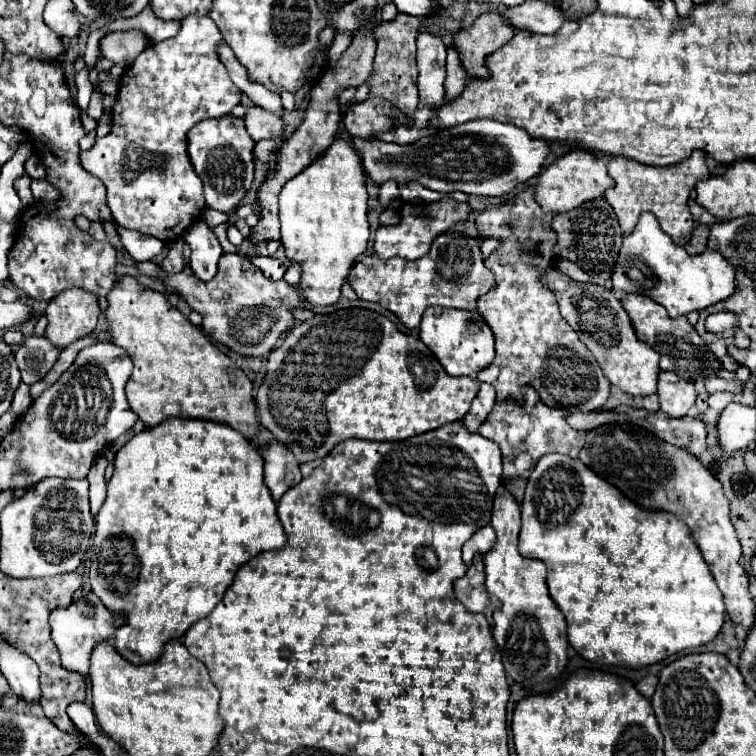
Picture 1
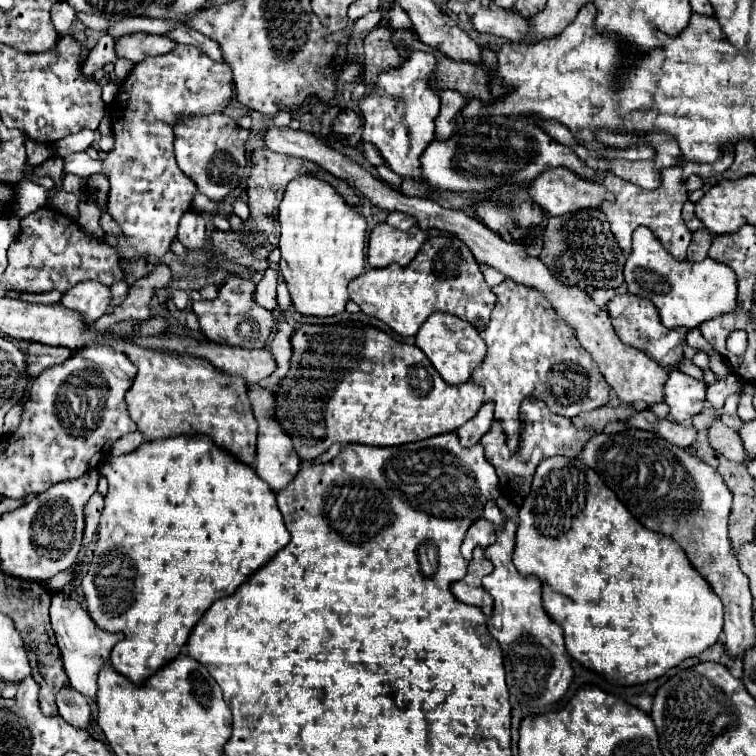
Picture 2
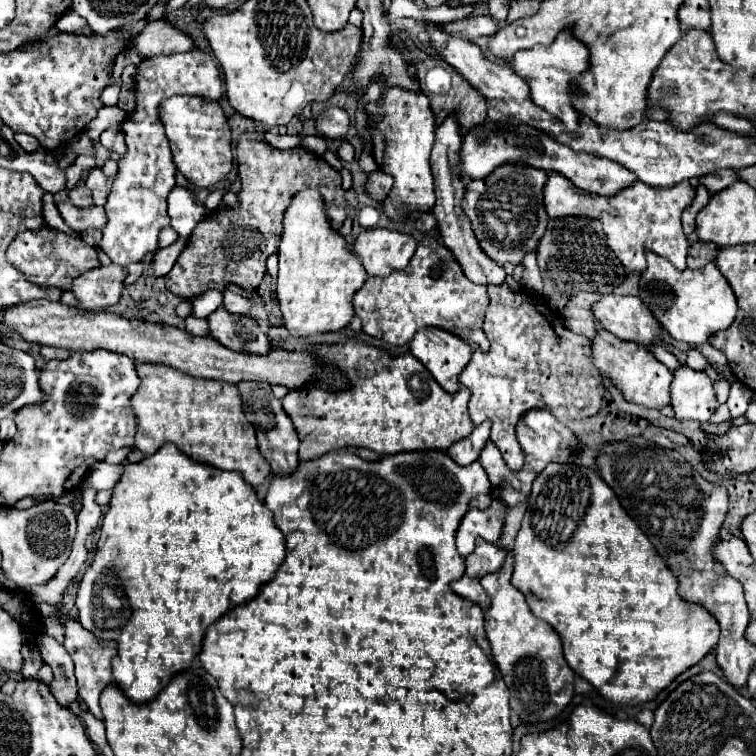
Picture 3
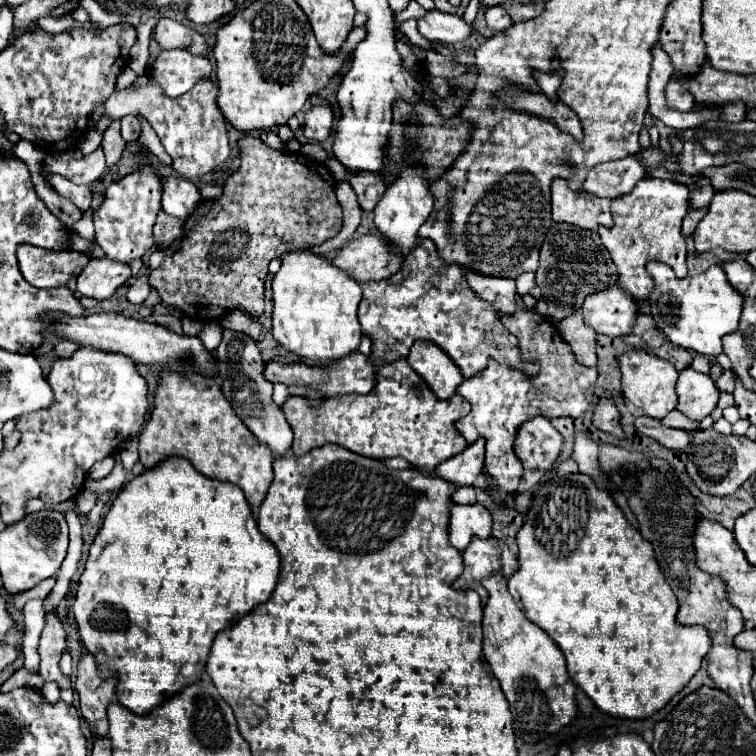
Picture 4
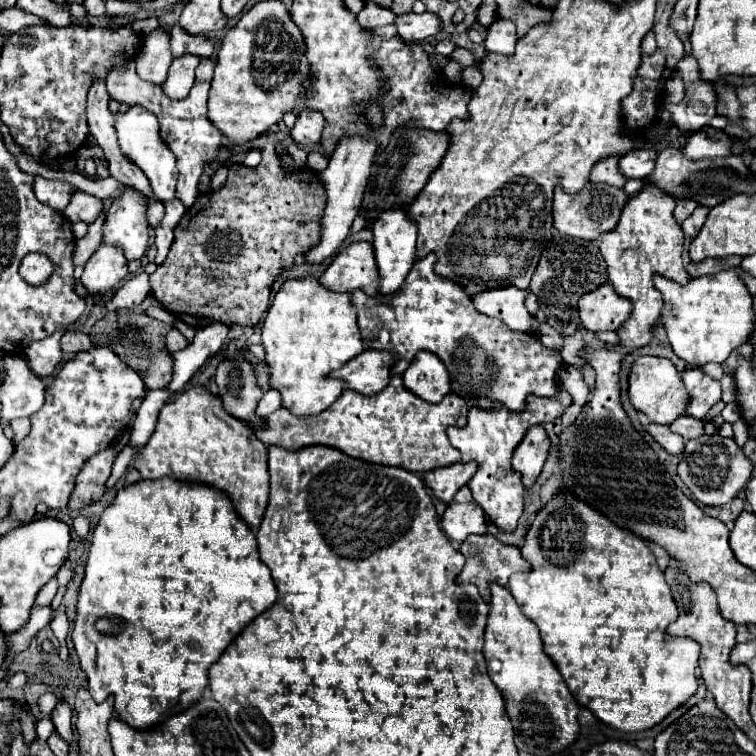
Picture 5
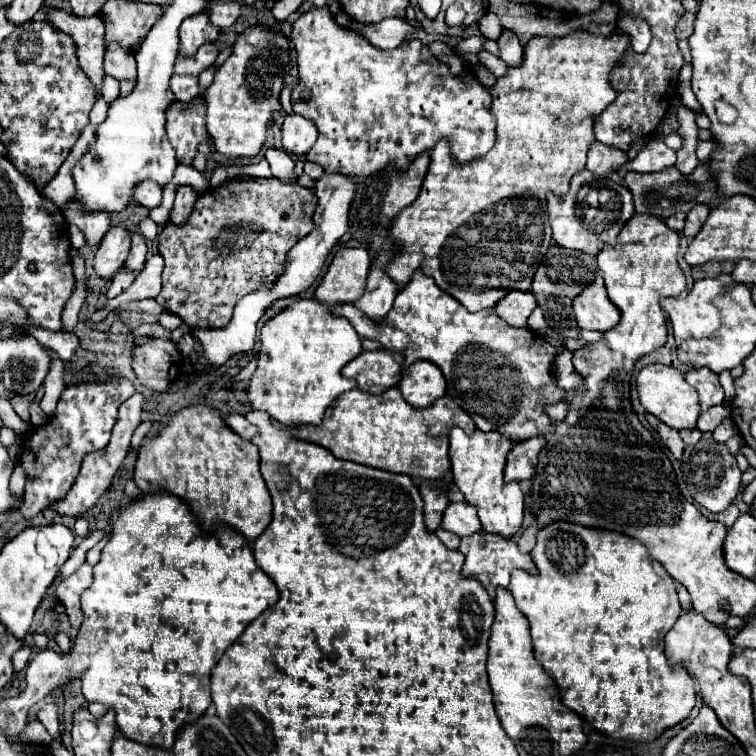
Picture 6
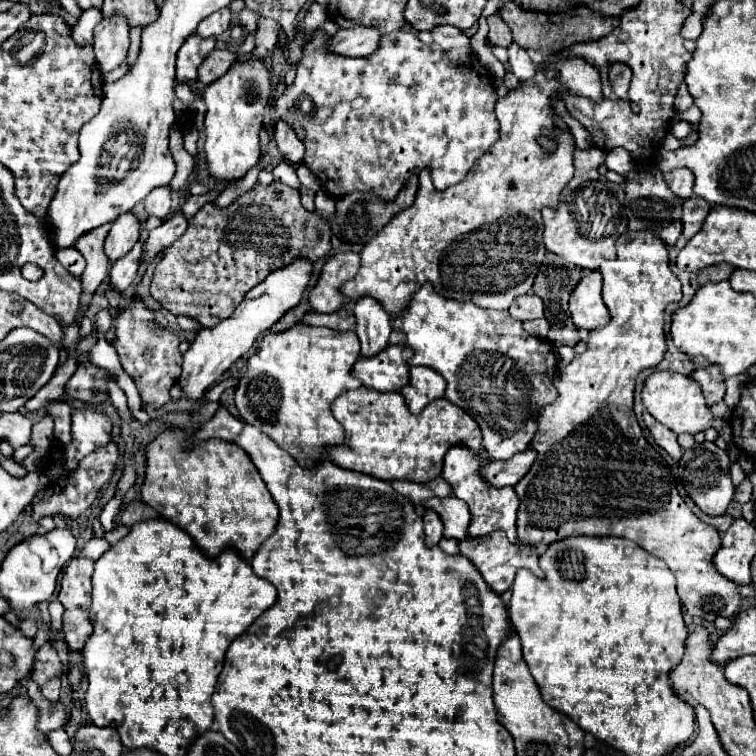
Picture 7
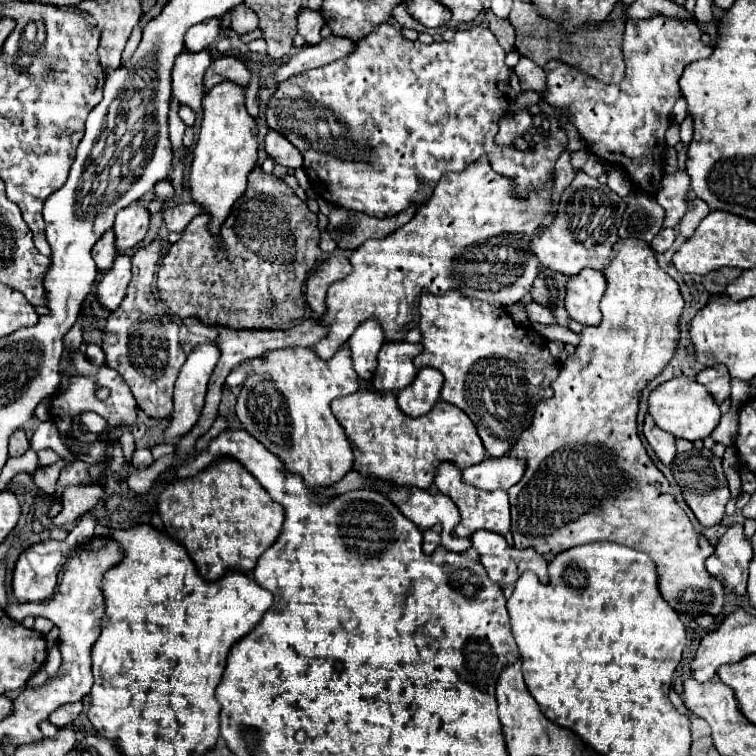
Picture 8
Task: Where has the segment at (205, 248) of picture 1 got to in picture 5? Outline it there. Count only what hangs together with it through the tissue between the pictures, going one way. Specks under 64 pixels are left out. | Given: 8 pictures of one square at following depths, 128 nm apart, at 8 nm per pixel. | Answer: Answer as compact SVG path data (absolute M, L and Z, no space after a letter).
M130 106L124 114L114 118L114 128L116 128L120 152L146 174L146 178L152 182L152 190L156 198L160 202L176 198L176 180L178 180L176 158L172 150L160 138L160 126L158 126L156 116L142 106Z

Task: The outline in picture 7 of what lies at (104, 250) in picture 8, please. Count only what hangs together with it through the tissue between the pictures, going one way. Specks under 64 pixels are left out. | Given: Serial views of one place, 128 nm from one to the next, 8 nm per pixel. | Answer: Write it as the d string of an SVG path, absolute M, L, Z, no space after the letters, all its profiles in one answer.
M104 224L104 226L96 228L96 232L88 232L88 236L82 236L80 244L76 244L78 252L86 260L86 270L80 276L82 296L80 296L80 308L78 308L76 322L82 320L86 308L90 306L92 294L98 290L100 282L108 276L110 260L108 260L108 256L104 252L104 240L108 236L108 230L110 230L110 224Z

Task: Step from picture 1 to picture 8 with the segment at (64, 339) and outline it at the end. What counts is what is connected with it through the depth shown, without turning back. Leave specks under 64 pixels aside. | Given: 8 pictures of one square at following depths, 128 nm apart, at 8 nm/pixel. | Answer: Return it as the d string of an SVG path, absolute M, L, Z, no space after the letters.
M140 200L128 204L128 208L124 208L116 214L116 222L114 222L116 248L120 252L134 248L138 242L144 240L148 226L150 226L148 208Z

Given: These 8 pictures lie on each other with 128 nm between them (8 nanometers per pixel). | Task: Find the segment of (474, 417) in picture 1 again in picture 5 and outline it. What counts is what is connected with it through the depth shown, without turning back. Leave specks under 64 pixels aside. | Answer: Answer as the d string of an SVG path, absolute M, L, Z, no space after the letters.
M458 462L448 468L442 468L442 470L424 472L422 480L438 500L448 504L454 498L454 494L462 486L466 486L466 482L472 478L472 472L476 472L476 464L460 464Z

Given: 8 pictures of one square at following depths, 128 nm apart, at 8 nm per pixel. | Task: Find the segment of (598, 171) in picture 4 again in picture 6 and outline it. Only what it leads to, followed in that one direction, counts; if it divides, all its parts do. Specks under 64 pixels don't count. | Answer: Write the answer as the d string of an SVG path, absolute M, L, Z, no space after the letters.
M650 140L634 160L624 164L626 172L660 172L676 164L676 152L670 150L662 140Z

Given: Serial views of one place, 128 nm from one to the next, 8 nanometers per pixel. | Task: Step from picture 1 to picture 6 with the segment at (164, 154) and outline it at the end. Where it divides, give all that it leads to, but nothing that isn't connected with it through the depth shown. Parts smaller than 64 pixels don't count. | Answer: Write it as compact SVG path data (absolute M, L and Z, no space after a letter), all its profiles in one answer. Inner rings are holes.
M174 74L170 80L172 92L176 96L176 100L180 102L190 102L192 98L200 96L200 84L198 84L198 76L180 76ZM132 232L132 248L130 248L130 254L124 262L124 268L132 270L132 272L140 272L144 268L144 262L146 262L146 240L142 234L136 234Z

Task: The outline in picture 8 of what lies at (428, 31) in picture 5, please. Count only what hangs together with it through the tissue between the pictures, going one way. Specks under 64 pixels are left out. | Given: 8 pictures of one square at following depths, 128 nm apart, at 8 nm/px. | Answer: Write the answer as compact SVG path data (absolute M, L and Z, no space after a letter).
M330 36L324 38L320 44L314 46L304 46L296 56L292 56L288 62L280 64L274 72L274 82L280 84L284 80L288 80L290 76L302 74L306 70L312 68L320 68L324 64L330 64L338 58L344 58L348 54L352 54L354 42L352 40L340 40L340 36Z

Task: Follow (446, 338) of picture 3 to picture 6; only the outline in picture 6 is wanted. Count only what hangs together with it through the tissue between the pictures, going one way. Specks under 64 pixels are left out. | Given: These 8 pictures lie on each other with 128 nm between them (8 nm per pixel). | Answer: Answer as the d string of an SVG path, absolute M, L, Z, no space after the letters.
M418 360L408 366L398 388L412 408L428 408L434 400L446 394L446 380L440 368L426 360Z

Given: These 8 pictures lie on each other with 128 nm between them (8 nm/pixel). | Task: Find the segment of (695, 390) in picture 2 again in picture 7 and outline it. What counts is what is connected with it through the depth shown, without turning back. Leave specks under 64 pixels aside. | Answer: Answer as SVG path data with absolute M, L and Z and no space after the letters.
M718 366L698 368L698 370L692 372L692 378L702 386L708 406L714 406L716 402L720 402L724 398L726 384L724 384L724 376L722 376Z

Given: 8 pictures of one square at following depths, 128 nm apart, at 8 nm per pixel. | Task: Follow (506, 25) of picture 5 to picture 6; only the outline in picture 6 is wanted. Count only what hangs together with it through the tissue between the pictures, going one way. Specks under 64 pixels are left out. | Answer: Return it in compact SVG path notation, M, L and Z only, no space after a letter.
M504 30L500 40L498 40L498 46L500 46L500 58L508 64L508 66L520 66L522 64L522 56L524 56L524 48L518 40L516 34Z

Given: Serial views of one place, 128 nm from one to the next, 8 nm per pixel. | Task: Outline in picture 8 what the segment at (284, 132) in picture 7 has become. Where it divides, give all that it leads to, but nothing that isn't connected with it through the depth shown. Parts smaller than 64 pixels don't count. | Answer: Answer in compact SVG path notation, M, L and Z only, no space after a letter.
M268 130L266 138L264 138L266 146L266 154L280 166L286 168L302 168L302 156L298 152L296 146L292 146L280 132L276 130Z

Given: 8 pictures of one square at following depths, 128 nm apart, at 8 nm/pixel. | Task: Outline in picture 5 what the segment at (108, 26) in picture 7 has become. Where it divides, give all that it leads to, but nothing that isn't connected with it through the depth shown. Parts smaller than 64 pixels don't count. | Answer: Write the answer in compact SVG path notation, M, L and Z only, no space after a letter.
M200 60L198 68L196 68L196 82L188 94L188 98L184 100L170 100L160 86L154 86L150 82L144 82L138 78L136 70L134 70L134 62L122 62L110 68L106 84L108 84L108 94L118 100L124 102L128 106L132 104L140 104L146 110L150 110L152 114L156 114L158 122L160 122L160 136L162 140L170 146L170 150L174 152L176 160L178 160L178 184L176 184L176 198L190 208L196 202L198 196L198 180L200 174L204 172L206 162L214 162L214 158L220 152L220 144L222 138L220 130L216 126L212 126L212 122L206 116L206 100L208 100L208 90L210 90L210 82L214 76L214 62L212 60Z

